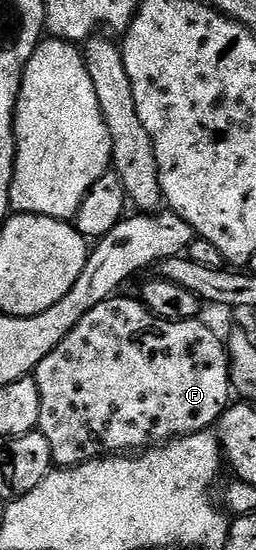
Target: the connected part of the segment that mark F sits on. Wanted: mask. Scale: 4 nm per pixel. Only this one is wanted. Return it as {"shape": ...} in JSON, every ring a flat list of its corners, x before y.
{"shape":[[120,297,107,298,102,304,98,304,98,308,90,308,90,312,86,312,86,316,82,316,82,320,78,320,74,329,65,336,62,344,58,344,58,348,54,348,50,352,50,356,46,356,46,360,42,360,42,364,38,364,38,368,34,371,38,384,38,396,42,400,38,432,42,436,46,436,46,444,50,444,50,456,57,467,77,466,95,458,120,456,125,452,143,452,167,442,169,438,179,438,182,434,199,434,207,431,219,423,220,417,224,415,230,405,228,397,233,397,231,376,228,375,228,353,225,350,223,337,219,338,206,323,200,322,201,320,171,322,148,311,139,297]]}

